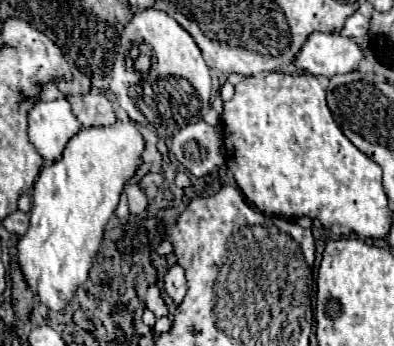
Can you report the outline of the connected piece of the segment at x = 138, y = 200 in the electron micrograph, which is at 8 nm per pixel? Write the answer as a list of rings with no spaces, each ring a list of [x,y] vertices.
[[[129,185],[125,189],[125,195],[127,195],[127,201],[129,201],[129,209],[133,209],[133,207],[147,207],[147,197],[141,191],[139,185]]]

